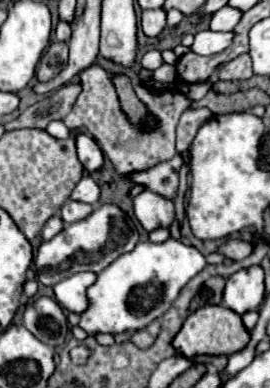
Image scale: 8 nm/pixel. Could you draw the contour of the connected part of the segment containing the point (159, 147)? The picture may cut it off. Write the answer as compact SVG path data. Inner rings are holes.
M91 65L91 67L83 69L83 73L79 73L79 83L81 83L83 91L79 93L71 113L63 119L63 123L69 129L79 129L79 127L87 129L87 133L93 135L93 139L99 143L103 153L107 153L107 157L115 165L117 173L121 173L121 175L123 173L141 173L143 169L151 169L163 161L173 159L173 155L177 153L175 151L177 121L179 121L181 113L185 111L185 103L191 105L191 101L181 91L167 89L161 95L153 95L141 85L143 93L139 99L149 109L149 117L153 119L153 123L135 127L135 123L131 123L131 119L123 113L117 93L115 93L115 87L105 69L101 69L99 65Z

